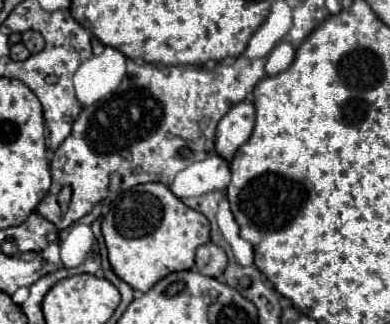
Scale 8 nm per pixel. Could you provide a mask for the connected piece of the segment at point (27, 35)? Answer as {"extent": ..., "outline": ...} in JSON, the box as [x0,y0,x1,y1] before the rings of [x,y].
{"extent":[23,30,45,54],"outline":[[[29,30],[29,32],[23,32],[23,44],[27,46],[27,50],[29,50],[31,54],[37,54],[37,52],[43,50],[45,40],[43,40],[43,36],[41,36],[39,32]]]}

